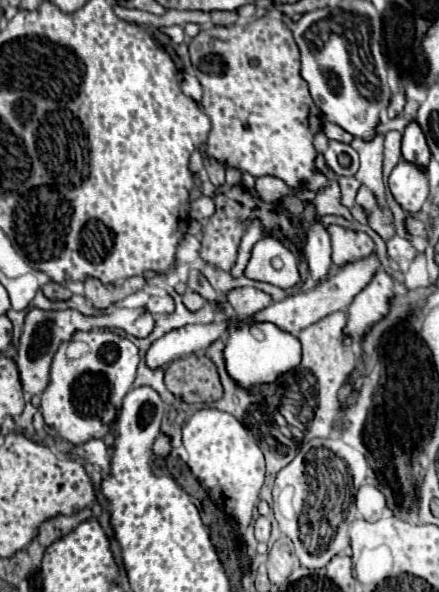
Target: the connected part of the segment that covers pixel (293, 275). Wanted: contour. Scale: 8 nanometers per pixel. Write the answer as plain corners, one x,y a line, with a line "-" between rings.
268,235
254,245
244,275
248,279
266,281
280,289
292,289
300,281
298,257
280,239
270,239

